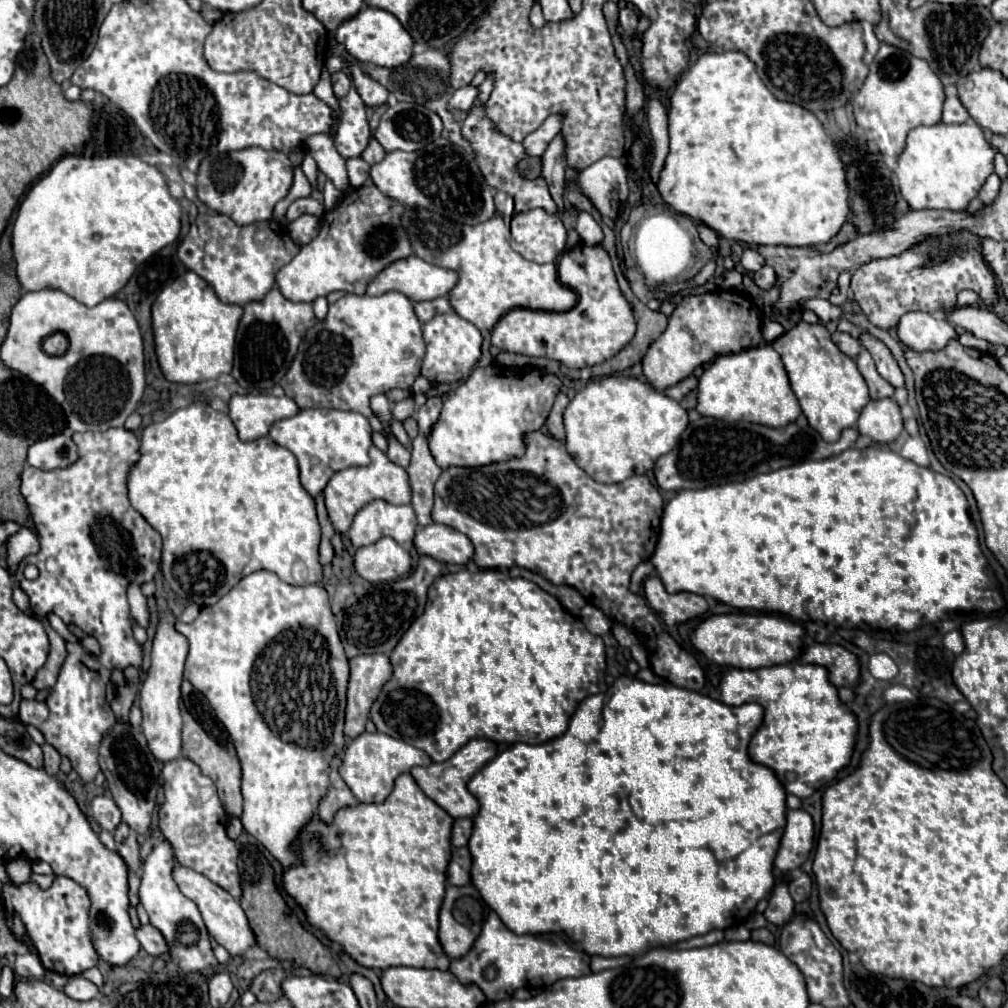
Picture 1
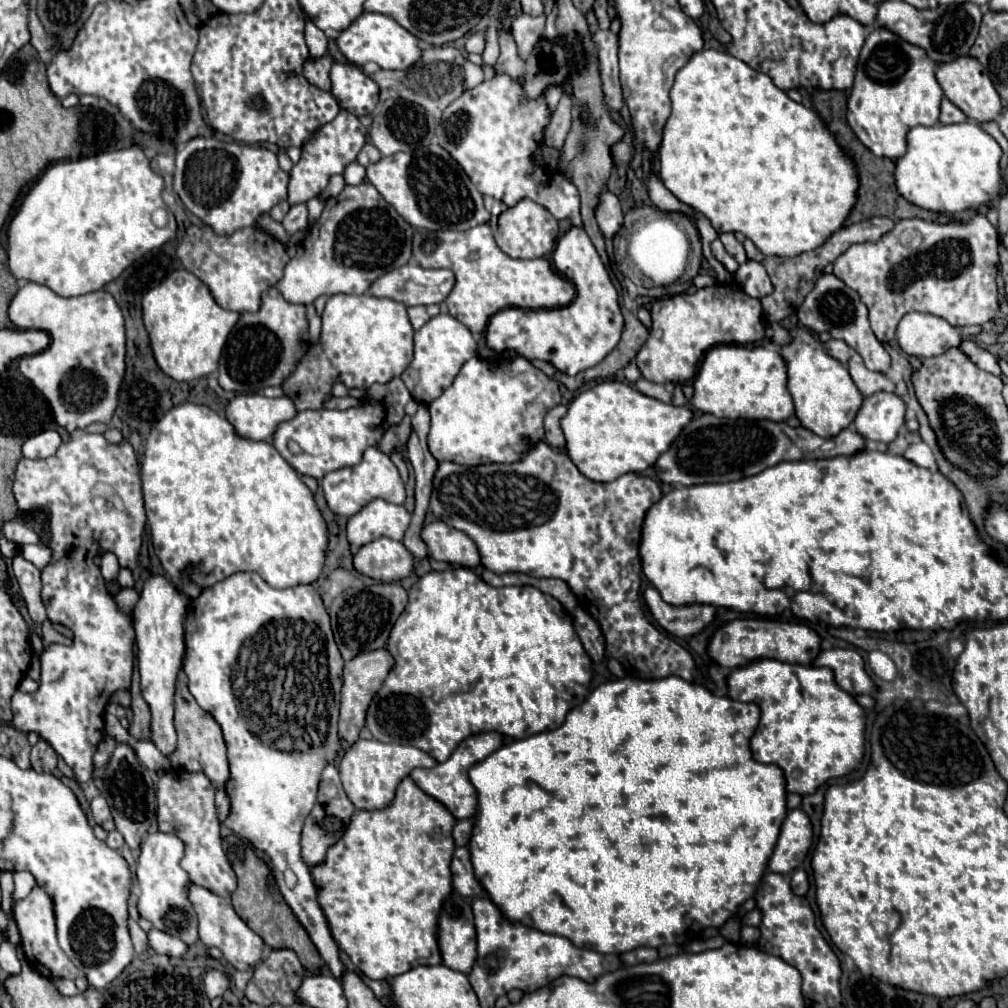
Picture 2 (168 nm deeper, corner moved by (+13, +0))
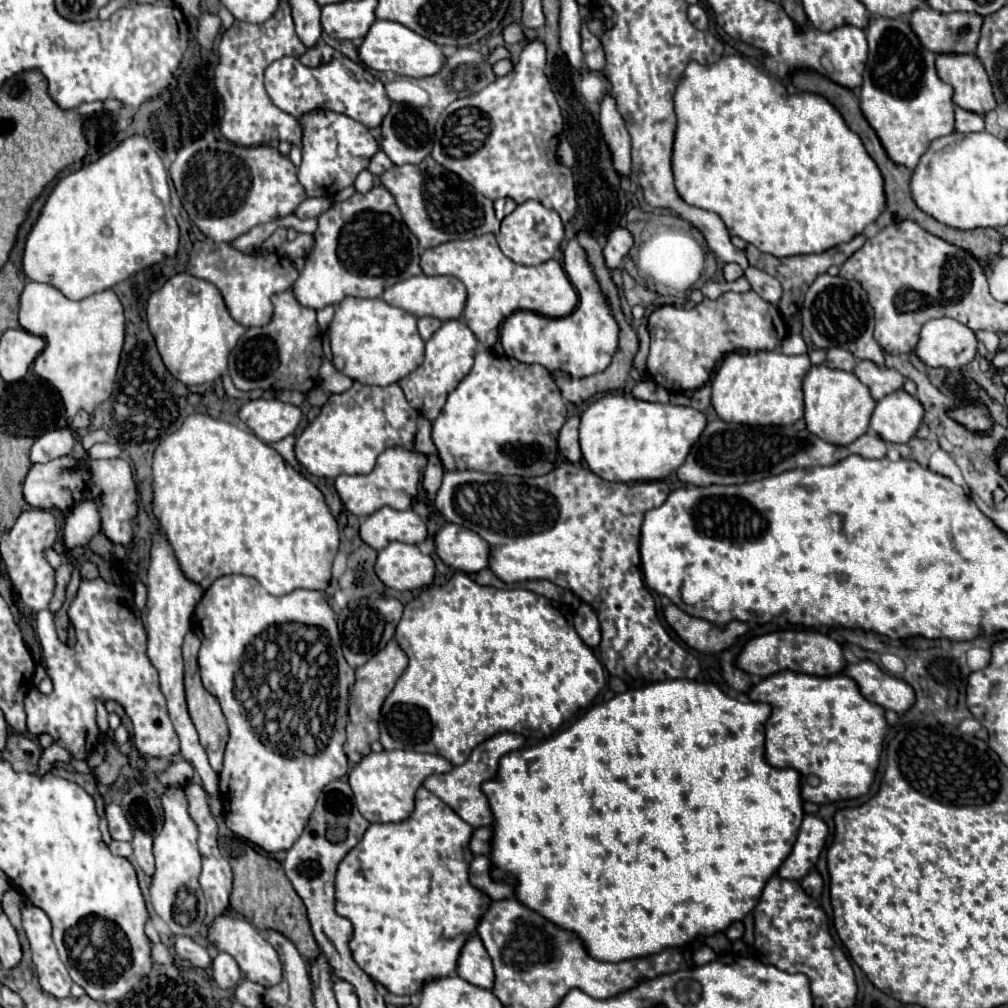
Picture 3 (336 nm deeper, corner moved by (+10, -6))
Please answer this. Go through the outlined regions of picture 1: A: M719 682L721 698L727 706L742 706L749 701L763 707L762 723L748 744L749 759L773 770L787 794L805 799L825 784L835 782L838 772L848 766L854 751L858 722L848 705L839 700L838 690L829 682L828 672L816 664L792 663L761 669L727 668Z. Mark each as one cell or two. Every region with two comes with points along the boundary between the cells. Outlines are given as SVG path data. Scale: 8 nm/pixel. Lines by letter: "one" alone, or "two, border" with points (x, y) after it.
A: one

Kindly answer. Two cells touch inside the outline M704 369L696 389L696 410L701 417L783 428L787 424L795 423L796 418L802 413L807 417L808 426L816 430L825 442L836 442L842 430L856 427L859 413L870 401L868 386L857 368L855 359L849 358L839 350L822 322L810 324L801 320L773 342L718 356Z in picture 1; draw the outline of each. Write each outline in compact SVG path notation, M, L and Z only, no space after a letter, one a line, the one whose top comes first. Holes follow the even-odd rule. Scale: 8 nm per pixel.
M799 322L791 330L771 342L779 354L809 427L816 430L825 442L836 442L842 430L856 427L859 413L870 401L868 386L857 368L854 358L849 358L833 342L831 333L822 322Z
M771 343L718 356L698 379L696 410L701 417L728 422L745 421L769 428L795 423L802 413L779 354Z

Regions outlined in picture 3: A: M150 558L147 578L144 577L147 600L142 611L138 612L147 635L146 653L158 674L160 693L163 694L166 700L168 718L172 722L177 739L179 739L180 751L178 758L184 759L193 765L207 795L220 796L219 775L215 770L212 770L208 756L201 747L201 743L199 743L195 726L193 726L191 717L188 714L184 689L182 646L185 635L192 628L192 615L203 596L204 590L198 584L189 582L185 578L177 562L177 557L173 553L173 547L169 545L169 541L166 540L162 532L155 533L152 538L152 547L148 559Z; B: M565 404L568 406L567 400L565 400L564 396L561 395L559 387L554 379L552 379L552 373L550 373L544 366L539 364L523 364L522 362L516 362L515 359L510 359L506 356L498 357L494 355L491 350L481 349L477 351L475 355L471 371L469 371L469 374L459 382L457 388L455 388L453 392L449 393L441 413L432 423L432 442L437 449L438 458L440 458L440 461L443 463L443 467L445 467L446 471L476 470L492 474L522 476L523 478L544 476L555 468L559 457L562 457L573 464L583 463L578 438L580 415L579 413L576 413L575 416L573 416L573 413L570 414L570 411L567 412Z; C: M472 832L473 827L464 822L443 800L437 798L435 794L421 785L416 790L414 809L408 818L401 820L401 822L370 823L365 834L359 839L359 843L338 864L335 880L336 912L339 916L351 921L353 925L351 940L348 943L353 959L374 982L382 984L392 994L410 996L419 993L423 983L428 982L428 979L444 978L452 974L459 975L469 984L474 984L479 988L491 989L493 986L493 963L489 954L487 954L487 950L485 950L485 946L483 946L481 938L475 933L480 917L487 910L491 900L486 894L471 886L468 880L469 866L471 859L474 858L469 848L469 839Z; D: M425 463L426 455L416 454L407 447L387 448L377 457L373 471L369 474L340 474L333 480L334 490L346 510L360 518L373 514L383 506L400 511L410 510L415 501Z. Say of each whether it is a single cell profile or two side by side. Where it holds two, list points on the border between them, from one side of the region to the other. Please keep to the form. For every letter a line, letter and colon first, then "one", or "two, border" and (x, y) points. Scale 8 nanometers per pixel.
A: one
B: two, border (569, 413), (558, 429), (555, 439), (559, 456)
C: two, border (474, 933), (460, 947), (455, 973)
D: one

